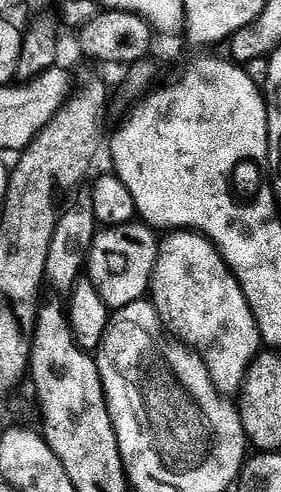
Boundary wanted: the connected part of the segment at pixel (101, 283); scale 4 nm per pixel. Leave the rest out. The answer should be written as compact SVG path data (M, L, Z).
M109 228L103 236L93 240L93 249L89 251L87 272L93 284L111 308L124 308L132 302L142 301L150 293L153 270L157 267L159 250L149 243L145 234L124 234L121 228Z

